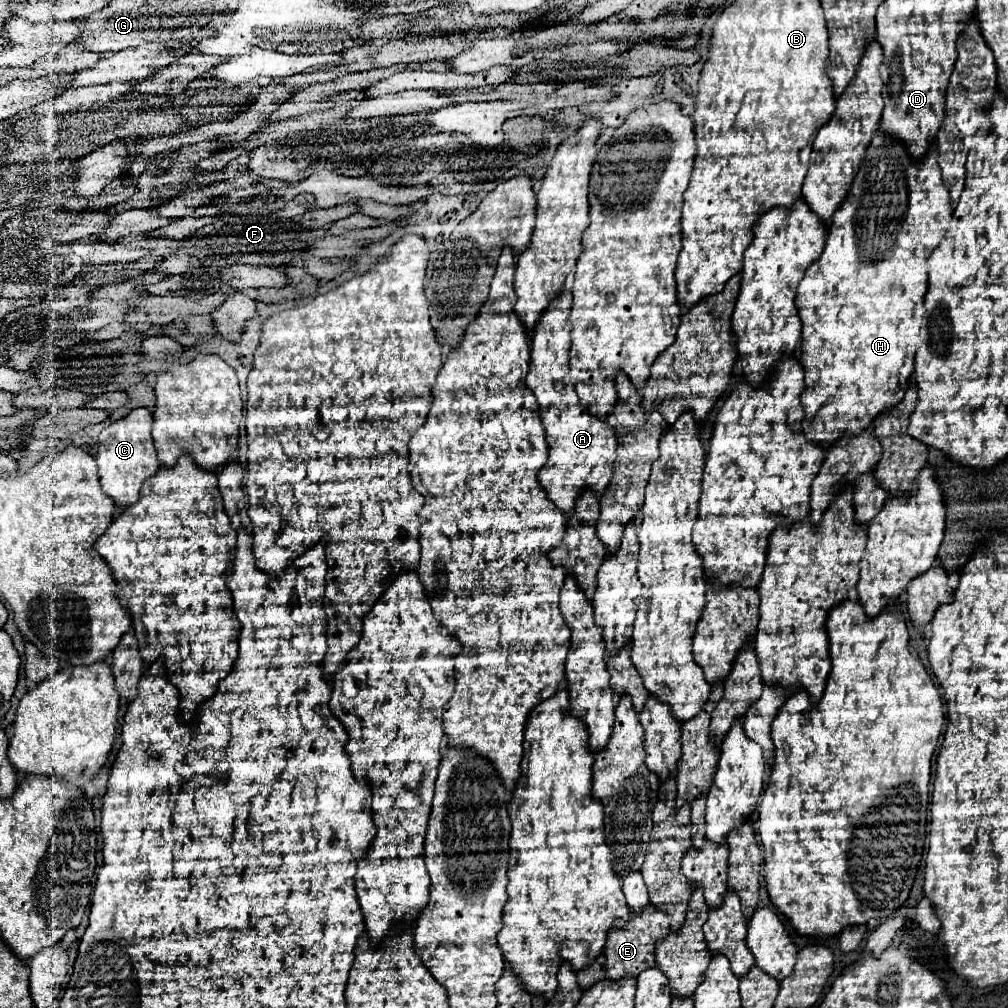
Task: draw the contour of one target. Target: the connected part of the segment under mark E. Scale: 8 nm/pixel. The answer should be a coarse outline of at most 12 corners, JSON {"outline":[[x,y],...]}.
{"outline":[[646,907],[606,939],[606,977],[654,967],[654,945],[670,931],[664,911]]}

